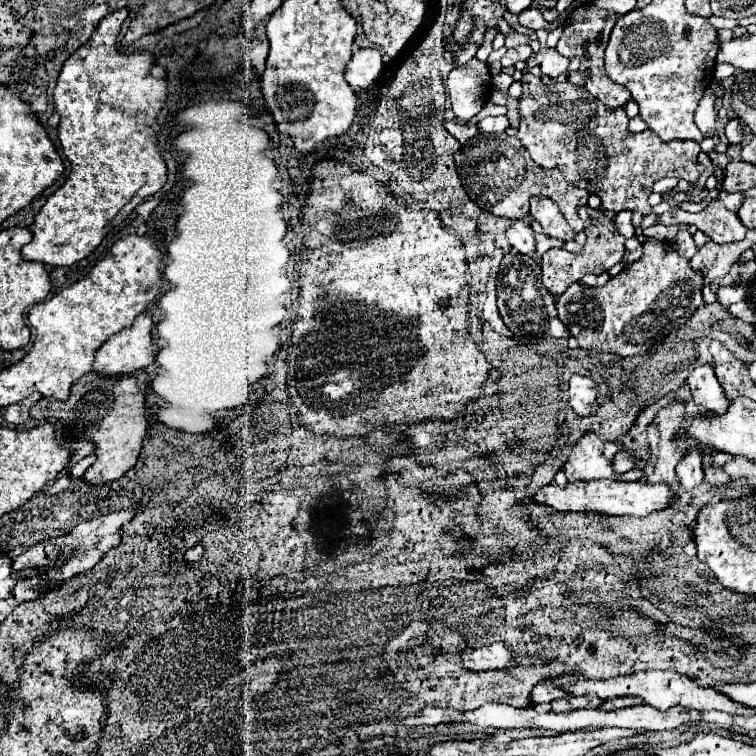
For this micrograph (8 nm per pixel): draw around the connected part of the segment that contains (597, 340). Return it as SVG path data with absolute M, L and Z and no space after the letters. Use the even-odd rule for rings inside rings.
M648 238L642 244L642 250L642 258L610 278L604 288L590 288L578 282L558 296L558 318L568 328L570 336L578 340L580 348L636 356L646 352L666 334L684 326L702 304L704 276L698 270L692 270L688 260L680 258L672 244Z

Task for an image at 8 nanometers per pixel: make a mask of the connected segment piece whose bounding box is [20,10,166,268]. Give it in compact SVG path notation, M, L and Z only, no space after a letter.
M116 10L108 14L94 36L90 36L90 44L80 46L66 62L58 76L58 84L54 90L54 108L60 116L58 138L62 144L62 152L70 162L70 174L66 182L46 200L32 224L32 242L22 246L20 254L24 260L42 262L46 266L70 266L86 258L100 242L104 226L130 202L132 196L140 190L140 198L156 194L166 184L166 164L162 154L156 150L158 142L156 134L160 127L156 116L166 100L166 82L154 80L146 72L152 68L152 54L120 54L116 50L116 36L128 10Z

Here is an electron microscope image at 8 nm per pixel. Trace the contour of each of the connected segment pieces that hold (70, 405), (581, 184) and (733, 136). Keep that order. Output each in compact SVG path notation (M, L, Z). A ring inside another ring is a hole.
M90 372L82 376L70 390L68 400L58 402L54 398L42 398L30 408L32 418L56 418L64 424L66 434L72 438L88 438L96 444L96 462L86 470L84 480L90 484L106 484L118 480L126 470L130 470L140 456L144 436L148 432L146 408L148 382L146 374L138 376L98 376Z
M524 72L520 82L520 126L516 138L520 138L538 166L558 168L572 186L596 194L606 210L630 210L646 216L652 214L646 200L656 180L666 176L686 178L688 182L698 180L696 156L700 144L696 140L662 142L652 130L632 134L624 108L606 108L582 86L570 82L548 86L530 72Z
M738 118L728 120L724 134L726 134L726 138L728 138L730 144L734 144L734 142L742 142L742 124L740 124L740 120L738 120Z

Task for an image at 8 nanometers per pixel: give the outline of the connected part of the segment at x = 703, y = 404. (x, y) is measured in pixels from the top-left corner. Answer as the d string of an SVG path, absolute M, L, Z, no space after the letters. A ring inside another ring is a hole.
M702 364L702 366L694 368L686 382L688 382L688 386L692 390L692 398L700 406L700 410L726 412L730 400L724 396L724 390L718 384L718 380L714 376L714 368L710 364Z

